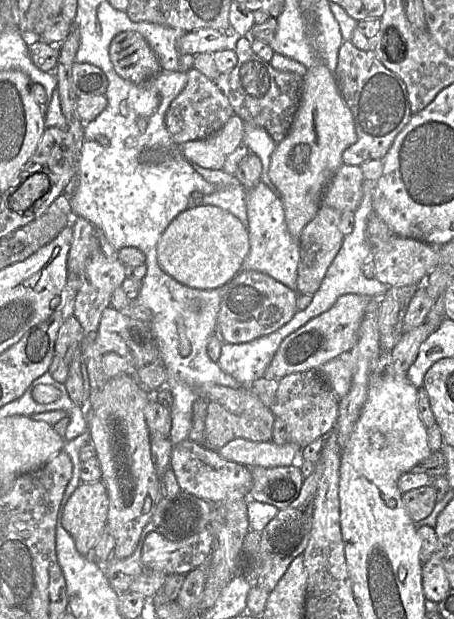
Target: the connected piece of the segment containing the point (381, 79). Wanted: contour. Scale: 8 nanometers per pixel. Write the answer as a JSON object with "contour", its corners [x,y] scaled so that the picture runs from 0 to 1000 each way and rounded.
{"contour":[[[767,65],[756,68],[747,81],[738,126],[744,144],[775,181],[786,218],[784,229],[753,249],[756,263],[793,268],[819,257],[844,260],[872,218],[907,187],[892,132],[844,105],[822,79],[793,81]]]}

